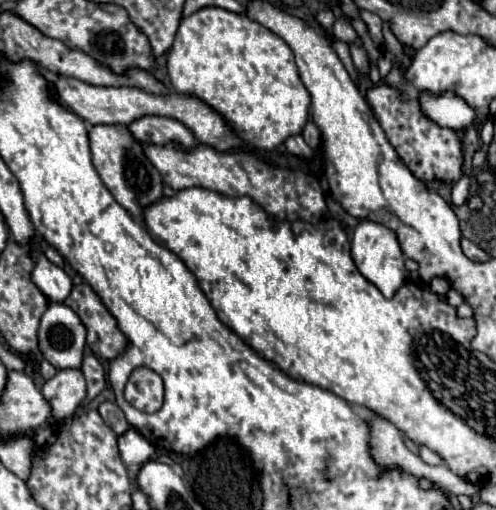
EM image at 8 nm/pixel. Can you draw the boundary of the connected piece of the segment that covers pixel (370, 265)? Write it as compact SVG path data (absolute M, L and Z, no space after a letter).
M361 220L353 232L351 240L351 256L359 272L369 278L371 284L375 284L385 298L391 298L399 286L403 286L409 278L405 264L403 264L403 250L399 246L397 234L389 230L383 224L371 222L371 220Z

